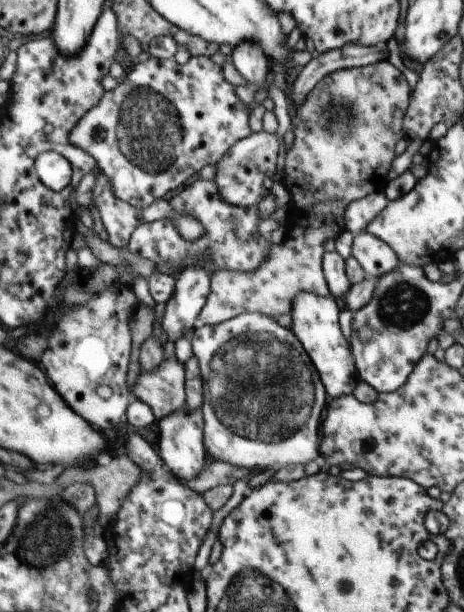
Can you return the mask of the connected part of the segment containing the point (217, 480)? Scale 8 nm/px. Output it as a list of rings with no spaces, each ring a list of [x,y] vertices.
[[[210,461],[196,479],[190,481],[182,481],[178,477],[174,477],[178,483],[182,483],[184,487],[188,487],[190,491],[204,495],[206,491],[214,489],[214,487],[222,487],[222,485],[234,485],[238,479],[242,479],[244,475],[248,475],[252,471],[240,469],[240,467],[232,467],[228,463],[220,463],[220,461]]]

